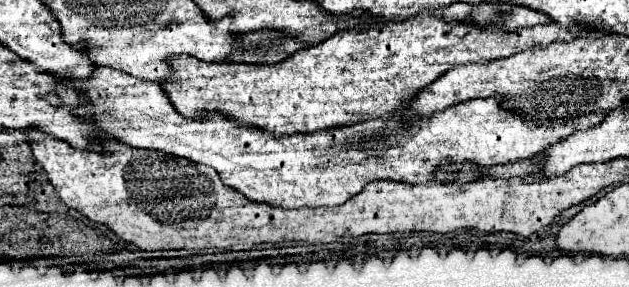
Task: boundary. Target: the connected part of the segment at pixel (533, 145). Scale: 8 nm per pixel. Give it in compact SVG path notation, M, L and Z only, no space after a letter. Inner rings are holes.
M95 65L89 79L73 85L75 91L81 93L81 105L73 111L79 117L93 119L97 129L105 135L127 143L139 149L155 149L175 157L185 157L195 163L203 163L213 167L221 181L243 193L249 201L269 203L281 209L299 209L299 207L335 207L361 193L361 189L369 181L377 179L393 179L403 183L427 183L433 179L435 171L445 163L463 163L471 161L479 167L491 167L495 163L515 163L519 159L535 157L547 151L547 147L565 141L571 133L581 129L591 129L593 125L603 123L607 113L591 113L575 119L547 119L547 121L523 121L523 115L517 111L509 111L503 107L505 97L489 97L489 99L471 99L459 105L451 105L443 111L433 113L431 117L411 115L409 119L391 115L369 119L363 123L347 125L347 127L331 127L315 133L295 133L285 137L273 137L261 133L251 127L237 125L233 119L225 119L221 115L213 115L213 119L185 119L181 117L171 101L167 99L163 87L157 81L143 81L131 77L123 71L111 67Z

